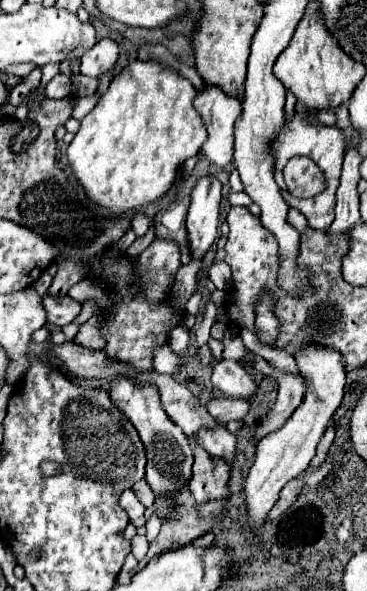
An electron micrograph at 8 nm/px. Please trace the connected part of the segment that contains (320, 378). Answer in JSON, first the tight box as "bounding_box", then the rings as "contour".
{"bounding_box":[244,344,346,524],"contour":[[[308,344],[308,346],[302,346],[300,350],[296,350],[294,358],[298,362],[300,374],[308,380],[308,390],[306,390],[306,396],[302,400],[304,404],[300,404],[294,410],[294,414],[286,420],[286,424],[280,430],[264,436],[258,442],[256,460],[250,468],[246,484],[244,484],[246,506],[250,512],[250,520],[254,524],[264,522],[264,518],[268,516],[272,506],[276,504],[282,486],[308,468],[310,460],[316,454],[316,446],[318,446],[320,438],[324,436],[328,422],[332,420],[332,416],[334,416],[336,408],[340,406],[342,396],[344,396],[346,370],[344,370],[344,362],[342,362],[342,356],[338,350],[326,348],[320,344]]]}

